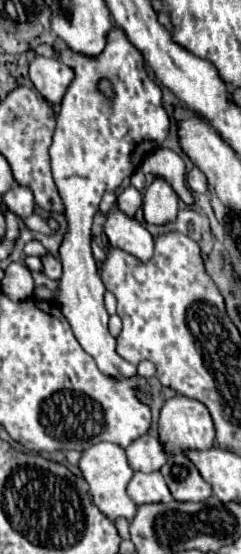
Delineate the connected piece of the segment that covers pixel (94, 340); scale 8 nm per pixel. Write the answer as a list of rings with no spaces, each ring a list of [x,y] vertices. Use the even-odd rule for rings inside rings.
[[[118,27],[110,31],[108,45],[100,57],[90,59],[72,53],[70,49],[60,49],[60,59],[74,69],[76,77],[62,99],[62,109],[56,117],[56,131],[50,145],[52,175],[64,203],[64,217],[68,223],[58,249],[62,277],[54,301],[60,305],[84,351],[96,359],[104,375],[132,377],[136,375],[136,365],[124,361],[116,353],[116,339],[108,333],[108,313],[104,309],[106,287],[92,257],[90,227],[104,191],[114,191],[122,179],[136,171],[150,151],[160,147],[160,143],[168,137],[170,119],[160,105],[160,87],[146,75],[140,51],[134,49]],[[102,77],[108,77],[116,89],[116,97],[112,101],[98,91],[98,81]]]

